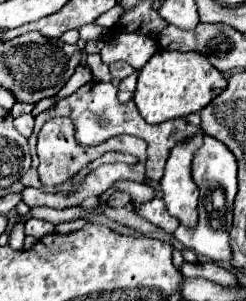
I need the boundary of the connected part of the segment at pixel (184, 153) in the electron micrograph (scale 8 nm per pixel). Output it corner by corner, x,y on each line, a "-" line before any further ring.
196,132
190,138
178,142
170,150
170,158
166,162
164,178
160,180
160,190
164,194
164,202
168,212
180,220
184,226
194,226
198,220
198,186
192,180
192,158
202,146
204,132

